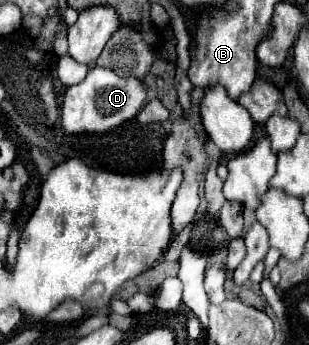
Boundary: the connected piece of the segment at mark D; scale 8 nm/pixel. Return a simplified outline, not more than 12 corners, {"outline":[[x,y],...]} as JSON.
{"outline":[[93,66],[61,106],[67,134],[107,132],[147,100],[143,82]]}

